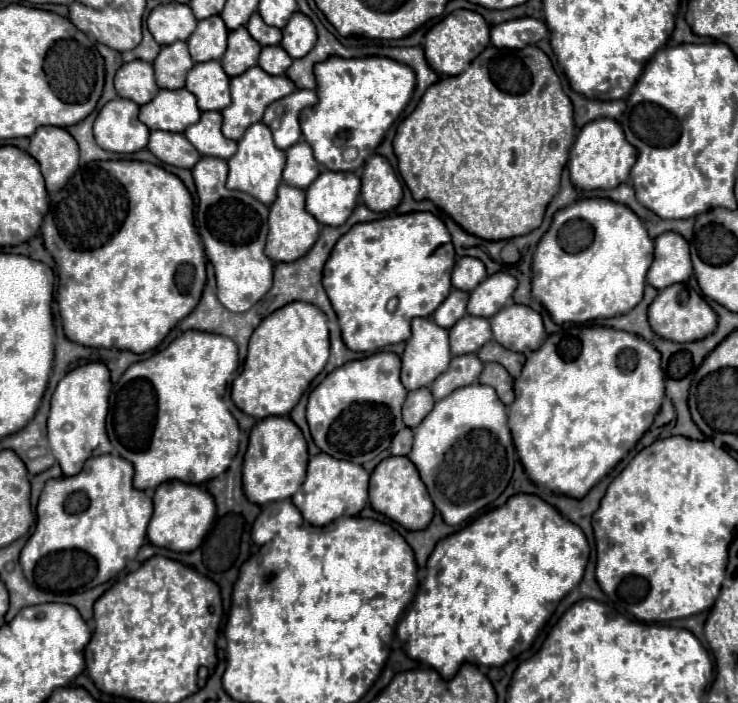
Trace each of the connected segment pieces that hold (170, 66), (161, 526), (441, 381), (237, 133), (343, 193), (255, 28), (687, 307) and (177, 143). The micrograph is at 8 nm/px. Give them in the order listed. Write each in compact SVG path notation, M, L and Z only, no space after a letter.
M175 41L173 45L165 45L155 63L155 79L161 89L181 89L185 85L185 75L193 67L193 59L189 57L189 49L185 41Z
M169 481L155 489L153 493L153 517L147 527L147 539L155 547L163 547L177 553L195 551L211 531L217 519L213 497L197 485L187 485L181 481Z
M469 353L465 357L453 357L449 369L441 377L437 377L437 381L433 381L431 393L439 401L447 397L453 389L459 389L477 381L481 371L483 371L483 363L475 353Z
M261 67L247 69L245 73L233 77L231 79L231 105L221 111L221 115L223 115L223 135L233 139L233 141L241 139L249 125L261 121L267 105L271 105L273 101L277 101L281 97L287 97L293 91L295 91L295 85L289 77L283 77L283 75L273 77L273 75L265 73Z
M323 171L313 185L309 185L307 207L309 213L329 227L343 225L357 205L361 179L355 173Z
M255 13L249 23L247 23L247 29L251 33L251 37L261 45L279 45L281 43L281 31L277 27L269 27L265 25L265 21L261 21L261 15Z
M677 283L677 285L671 285L671 287L659 291L659 295L653 299L653 303L647 309L647 317L649 317L651 329L659 337L665 337L675 343L699 341L699 339L707 337L709 333L713 333L717 327L715 311L709 307L709 303L697 291L693 291L685 283Z
M153 131L149 137L147 149L163 163L173 167L185 167L191 169L199 159L199 151L187 141L183 133L165 133L165 131Z

